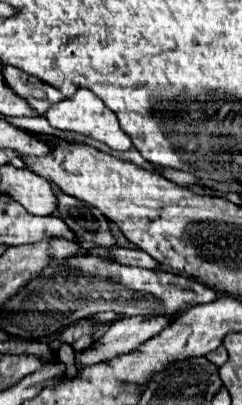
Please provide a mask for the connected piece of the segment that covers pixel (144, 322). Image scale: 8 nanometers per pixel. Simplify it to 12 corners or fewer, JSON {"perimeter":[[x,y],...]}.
{"perimeter":[[175,316],[115,320],[75,354],[83,370],[135,350]]}

